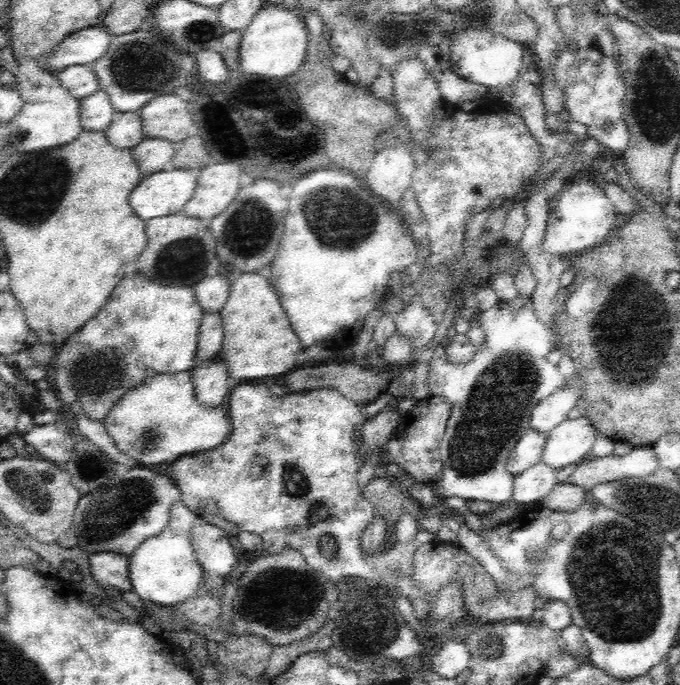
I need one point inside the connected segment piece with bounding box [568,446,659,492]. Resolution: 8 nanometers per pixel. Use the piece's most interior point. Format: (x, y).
(639, 462)

